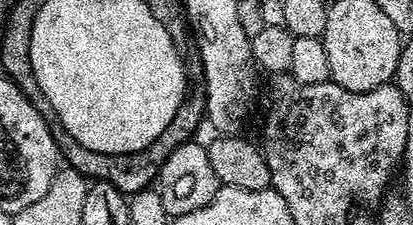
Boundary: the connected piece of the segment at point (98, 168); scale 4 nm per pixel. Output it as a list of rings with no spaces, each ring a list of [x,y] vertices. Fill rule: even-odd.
[[[198,86],[195,92],[194,89],[187,91],[185,98],[182,99],[182,105],[178,107],[172,118],[172,122],[168,122],[164,134],[160,134],[160,138],[156,138],[156,142],[152,142],[139,152],[110,154],[110,160],[106,160],[106,164],[78,164],[78,173],[85,176],[90,182],[95,180],[108,182],[124,194],[133,194],[149,188],[157,181],[164,162],[168,162],[168,154],[172,154],[172,150],[176,150],[176,146],[191,143],[197,137],[194,135],[197,134],[198,127],[204,124],[206,119],[206,89]]]

